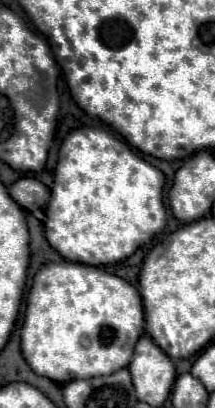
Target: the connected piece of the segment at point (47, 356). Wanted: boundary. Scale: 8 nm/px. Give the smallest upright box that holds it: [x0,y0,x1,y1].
[21,262,143,382]

